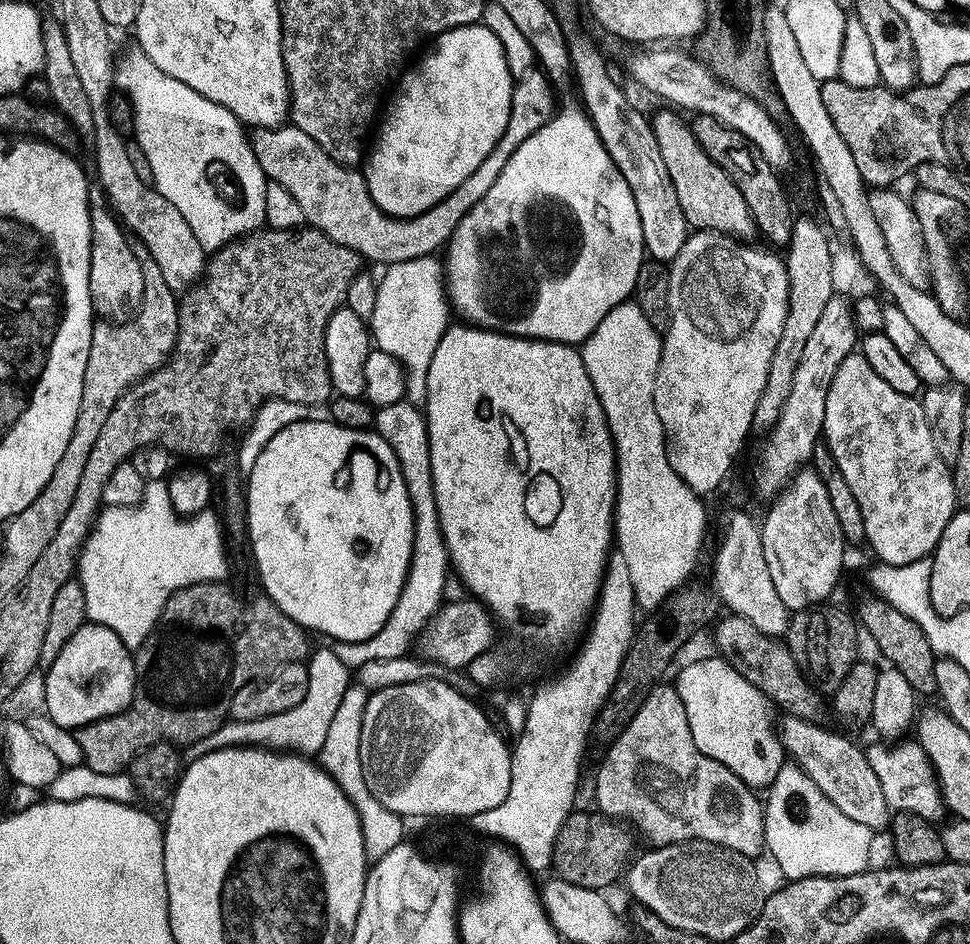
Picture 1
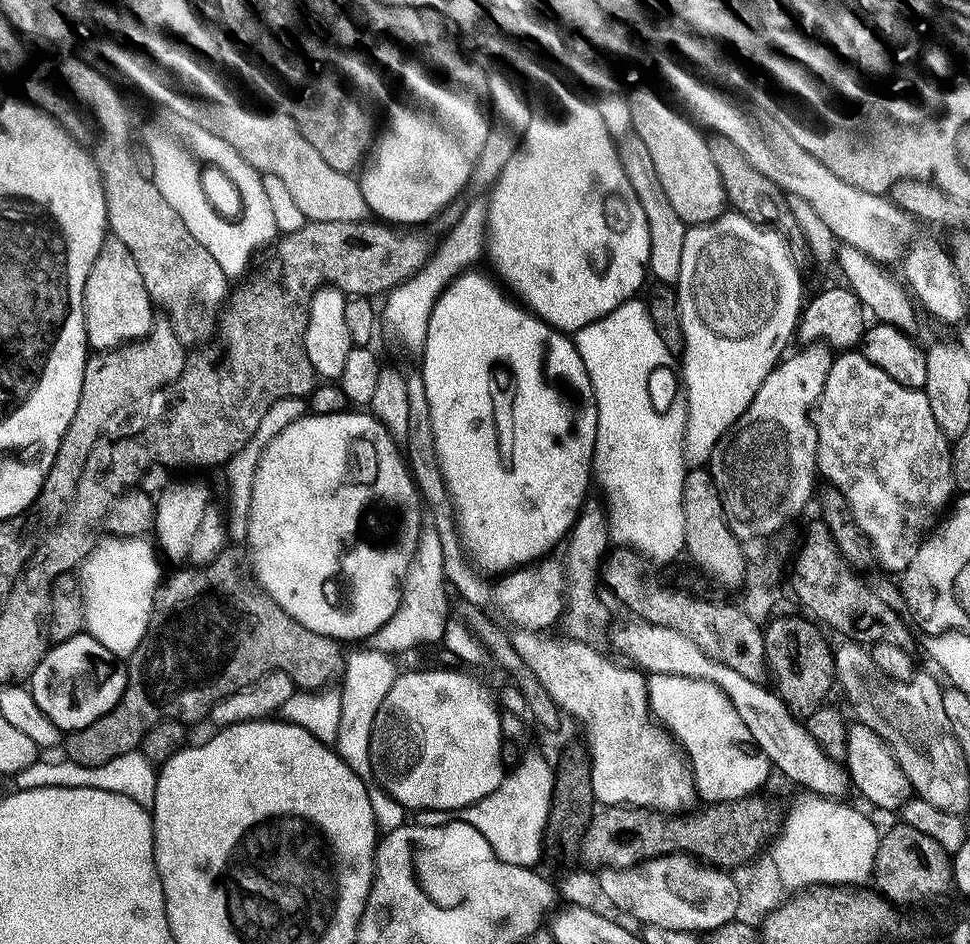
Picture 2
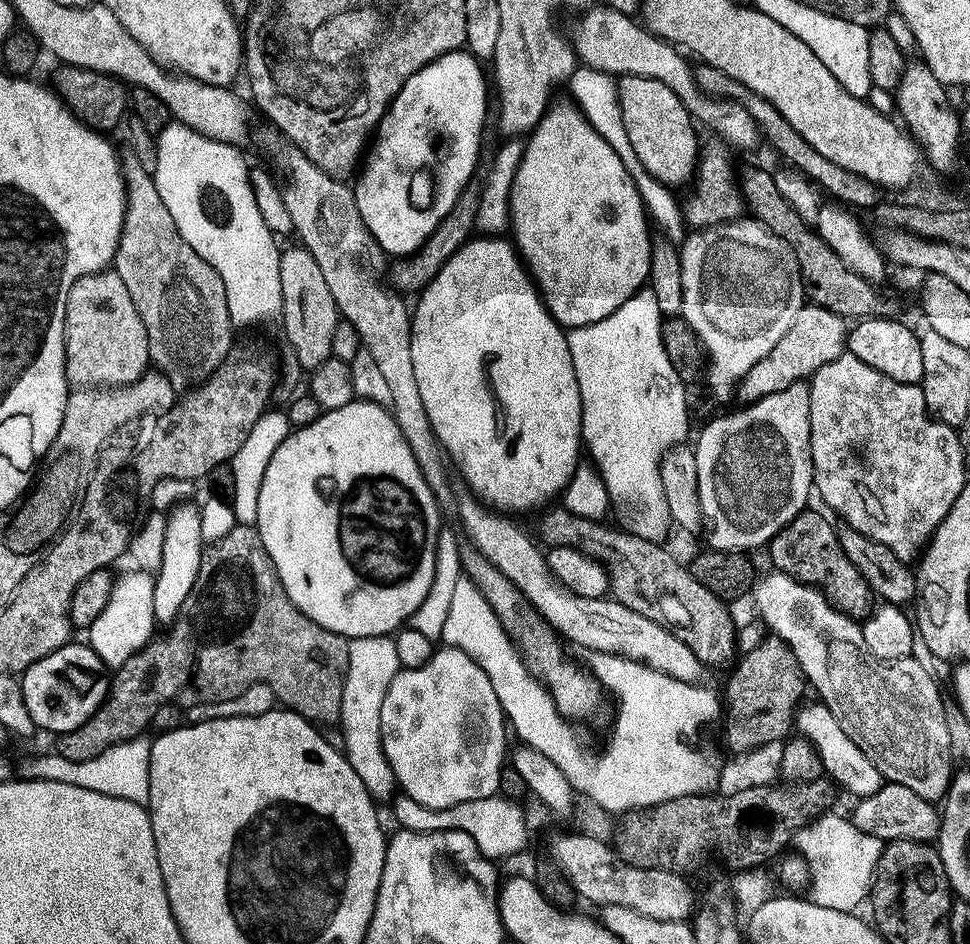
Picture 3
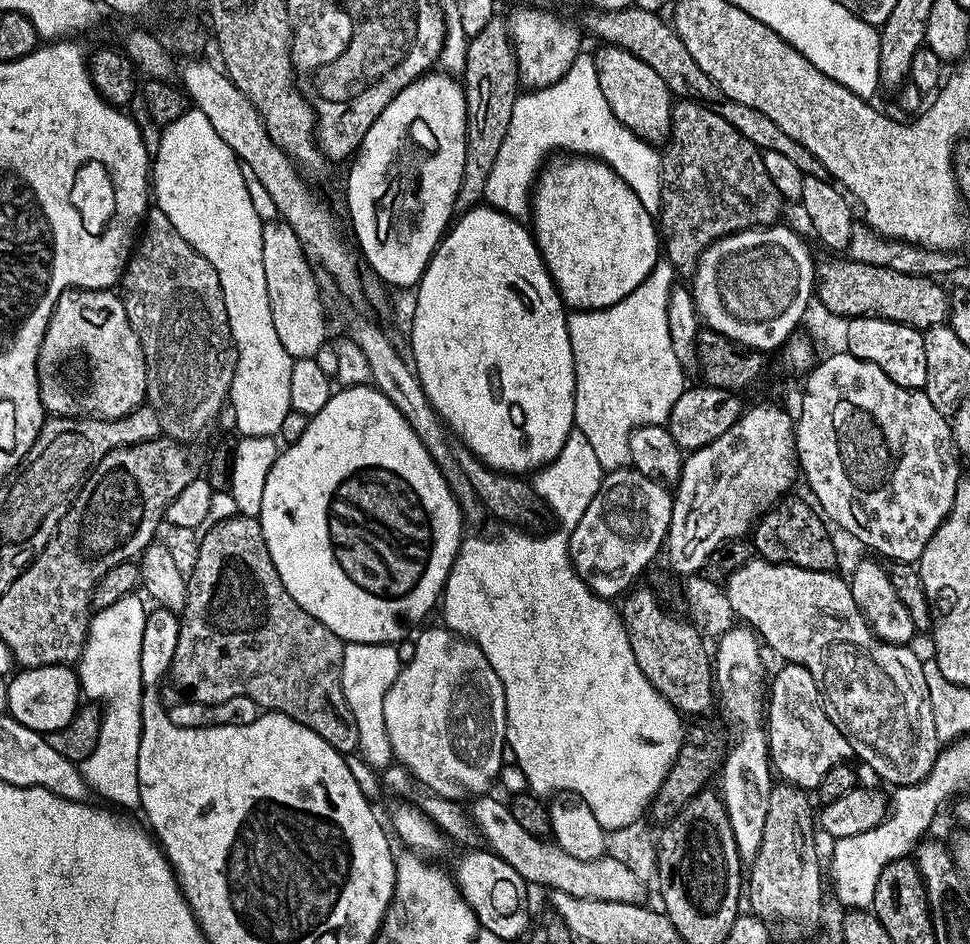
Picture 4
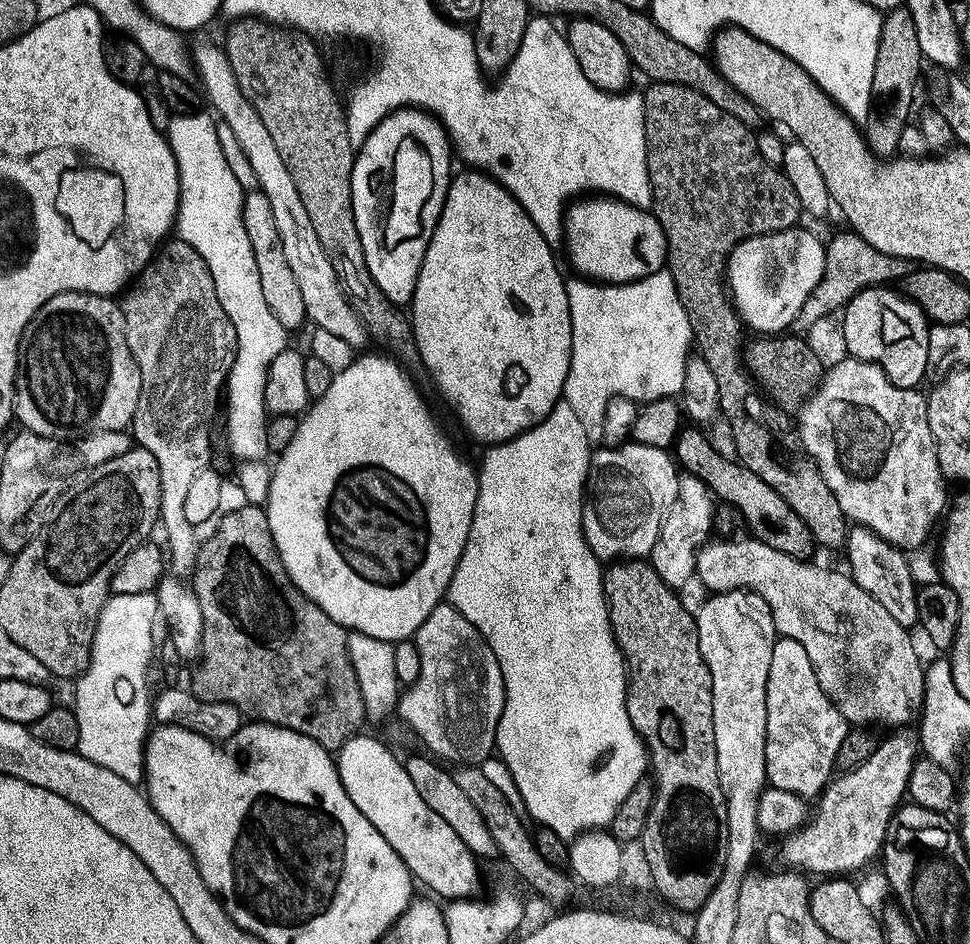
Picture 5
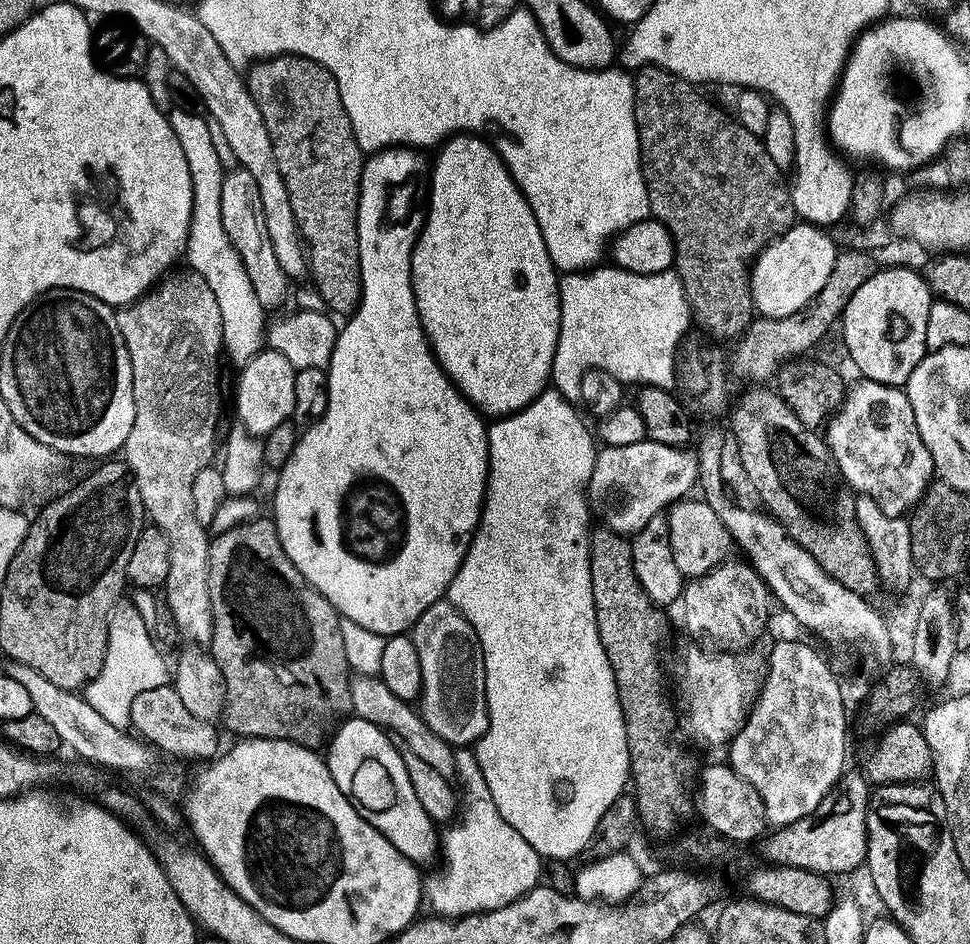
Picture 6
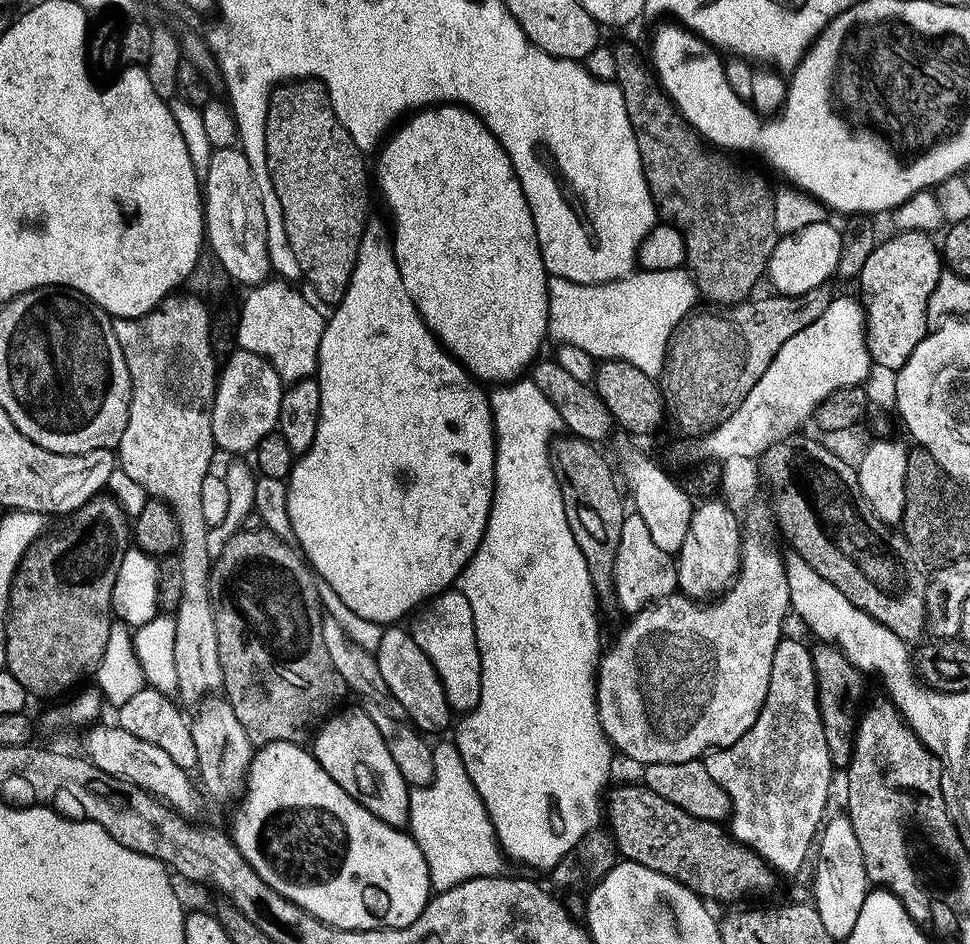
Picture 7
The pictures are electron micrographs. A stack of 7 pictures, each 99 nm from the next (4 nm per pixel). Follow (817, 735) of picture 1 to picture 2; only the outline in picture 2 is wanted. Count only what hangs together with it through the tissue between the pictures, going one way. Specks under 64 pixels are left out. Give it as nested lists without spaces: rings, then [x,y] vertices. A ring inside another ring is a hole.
[[[637,618],[628,620],[630,621],[618,625],[610,636],[613,646],[630,659],[627,661],[651,675],[666,673],[692,677],[718,686],[730,698],[752,740],[760,752],[766,754],[769,765],[775,771],[777,769],[809,793],[835,800],[846,798],[844,796],[852,788],[846,766],[825,756],[825,752],[812,737],[805,723],[793,715],[771,687],[764,688],[763,683],[748,680],[724,664],[712,661],[696,644],[677,630]]]

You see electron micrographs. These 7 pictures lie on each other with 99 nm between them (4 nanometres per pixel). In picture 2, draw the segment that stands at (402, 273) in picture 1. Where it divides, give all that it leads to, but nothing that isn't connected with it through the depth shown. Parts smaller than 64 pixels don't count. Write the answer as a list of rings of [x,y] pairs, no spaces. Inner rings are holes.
[[[483,199],[474,200],[463,207],[456,224],[447,229],[444,244],[435,247],[426,263],[415,275],[401,282],[383,297],[382,324],[392,331],[392,336],[404,348],[423,349],[426,342],[426,326],[430,320],[434,302],[444,292],[444,287],[462,272],[469,271],[476,259],[481,259],[488,235],[488,205]]]

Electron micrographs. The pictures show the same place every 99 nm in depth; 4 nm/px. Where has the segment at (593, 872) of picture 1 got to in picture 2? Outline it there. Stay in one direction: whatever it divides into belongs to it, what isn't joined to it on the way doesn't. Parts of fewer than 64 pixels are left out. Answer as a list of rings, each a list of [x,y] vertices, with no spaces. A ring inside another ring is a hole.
[[[753,794],[742,799],[713,801],[702,809],[675,815],[629,804],[603,807],[593,815],[578,854],[594,870],[632,868],[655,856],[674,852],[693,855],[721,869],[735,870],[748,861],[751,863],[760,854],[762,844],[767,841],[768,844],[777,831],[778,816],[776,820],[773,808],[762,797]]]

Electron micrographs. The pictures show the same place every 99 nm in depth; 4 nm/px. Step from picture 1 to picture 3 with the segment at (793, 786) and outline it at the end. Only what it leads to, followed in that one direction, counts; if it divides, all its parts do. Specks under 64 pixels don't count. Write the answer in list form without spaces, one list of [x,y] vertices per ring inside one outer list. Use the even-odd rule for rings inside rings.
[[[827,812],[811,821],[795,834],[794,846],[797,853],[807,862],[809,875],[808,898],[818,906],[829,907],[830,910],[851,912],[859,909],[859,905],[867,901],[871,893],[873,874],[876,872],[877,860],[883,848],[883,841],[878,837],[866,834],[844,819],[836,812]]]

